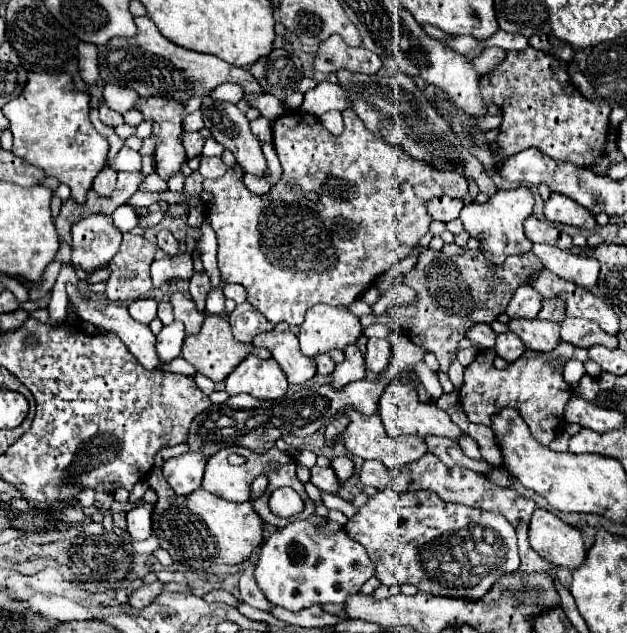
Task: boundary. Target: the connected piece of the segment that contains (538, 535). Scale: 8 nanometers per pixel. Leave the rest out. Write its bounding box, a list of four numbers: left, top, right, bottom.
[528,509,586,569]

